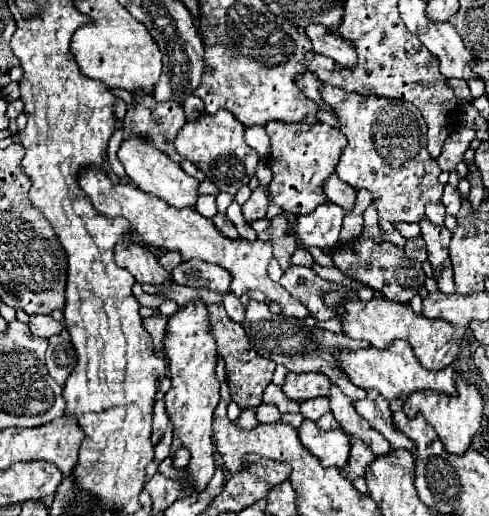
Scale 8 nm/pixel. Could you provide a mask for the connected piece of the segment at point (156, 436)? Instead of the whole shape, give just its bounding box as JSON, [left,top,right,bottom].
[151,401,169,445]

